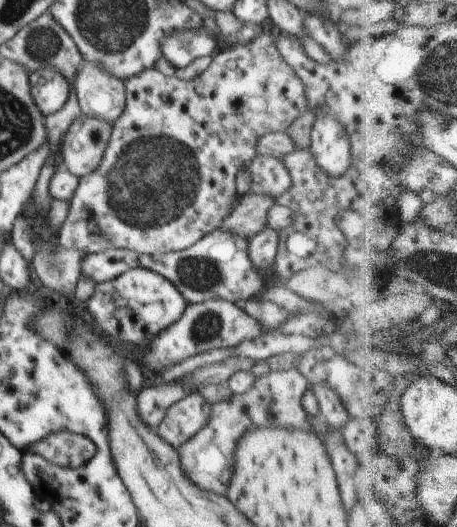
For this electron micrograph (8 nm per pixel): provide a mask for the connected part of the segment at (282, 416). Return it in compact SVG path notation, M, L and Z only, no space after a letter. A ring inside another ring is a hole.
M287 367L283 371L271 371L255 379L251 390L233 394L229 400L215 403L209 423L177 449L185 476L189 476L189 480L205 492L225 494L233 476L231 472L236 446L249 430L257 427L279 427L311 432L309 414L302 407L302 397L307 390L309 383L305 377L297 368Z

